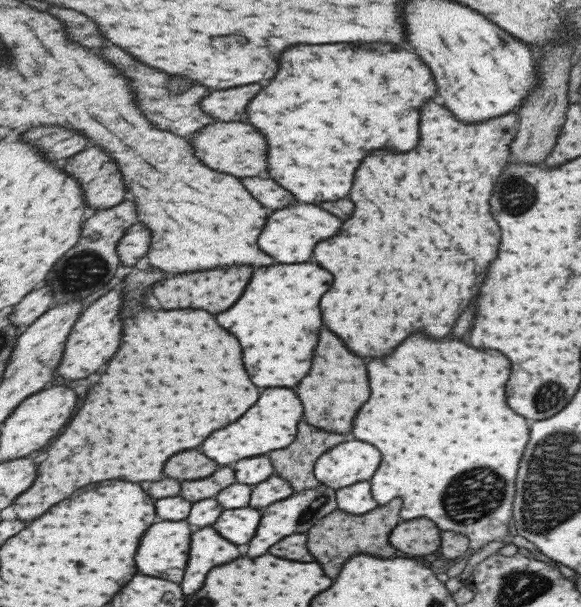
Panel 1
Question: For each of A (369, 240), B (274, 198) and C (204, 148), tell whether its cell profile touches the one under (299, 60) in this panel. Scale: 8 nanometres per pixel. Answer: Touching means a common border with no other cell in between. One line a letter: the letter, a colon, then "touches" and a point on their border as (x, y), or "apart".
A: touches (389, 148)
B: touches (282, 187)
C: touches (264, 141)

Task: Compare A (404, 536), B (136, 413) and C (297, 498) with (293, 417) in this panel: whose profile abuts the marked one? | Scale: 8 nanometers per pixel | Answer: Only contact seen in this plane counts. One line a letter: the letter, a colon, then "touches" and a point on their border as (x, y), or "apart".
A: apart
B: touches (231, 421)
C: apart

